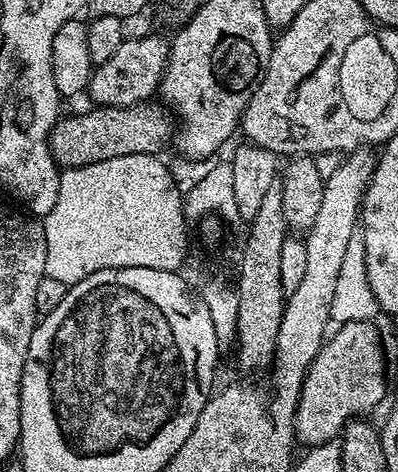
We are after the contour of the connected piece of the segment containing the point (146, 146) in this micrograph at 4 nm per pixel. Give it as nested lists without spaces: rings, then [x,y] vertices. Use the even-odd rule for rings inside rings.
[[[144,101],[137,105],[125,105],[124,107],[92,106],[92,111],[83,111],[80,115],[64,114],[55,123],[51,130],[51,152],[55,162],[60,168],[79,167],[75,169],[89,169],[97,161],[109,161],[109,157],[125,157],[130,160],[134,155],[142,157],[149,154],[160,154],[161,149],[170,141],[175,133],[175,119],[172,112],[160,102]]]

